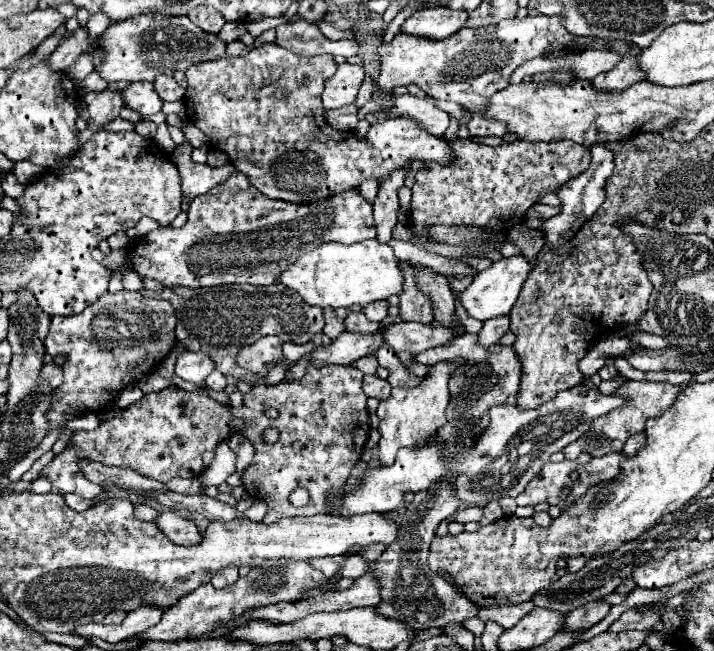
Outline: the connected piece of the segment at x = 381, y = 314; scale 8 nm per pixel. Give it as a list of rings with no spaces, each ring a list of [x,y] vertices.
[[[386,300],[372,302],[372,304],[364,306],[362,312],[364,312],[364,316],[366,316],[368,320],[372,320],[372,322],[382,322],[382,320],[386,318],[386,314],[388,314],[388,302],[386,302]]]

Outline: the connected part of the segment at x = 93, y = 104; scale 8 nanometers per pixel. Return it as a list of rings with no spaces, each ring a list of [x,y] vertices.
[[[104,90],[86,94],[86,110],[88,110],[88,128],[102,130],[108,122],[120,116],[122,110],[122,96],[120,90]]]

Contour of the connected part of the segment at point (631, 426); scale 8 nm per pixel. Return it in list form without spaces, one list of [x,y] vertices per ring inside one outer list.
[[[632,380],[624,382],[614,392],[614,396],[622,396],[622,398],[626,398],[630,402],[624,404],[624,408],[616,408],[616,410],[596,418],[592,422],[592,432],[586,432],[580,440],[568,444],[568,448],[562,450],[564,456],[568,460],[576,460],[580,456],[580,452],[590,454],[592,458],[594,456],[604,456],[604,454],[610,454],[610,452],[622,452],[624,442],[628,440],[628,436],[644,432],[644,424],[646,424],[648,418],[654,418],[660,412],[664,412],[666,408],[670,408],[680,390],[682,390],[680,386],[672,386],[672,384],[666,384],[666,382],[632,382]]]

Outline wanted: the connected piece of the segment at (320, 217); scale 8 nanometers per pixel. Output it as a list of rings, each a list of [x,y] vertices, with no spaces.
[[[236,172],[226,182],[220,182],[218,186],[214,186],[202,196],[196,196],[190,202],[188,222],[182,228],[170,228],[170,226],[156,228],[146,236],[138,238],[134,244],[130,244],[126,248],[126,262],[140,278],[152,278],[166,286],[202,288],[202,286],[220,286],[220,284],[234,284],[234,282],[268,286],[288,264],[300,258],[304,248],[314,250],[324,242],[352,244],[376,237],[373,206],[358,194],[358,190],[342,192],[332,198],[344,198],[344,202],[332,202],[330,198],[324,198],[312,204],[290,204],[282,200],[270,200],[252,184],[248,184],[248,178],[244,174]]]

